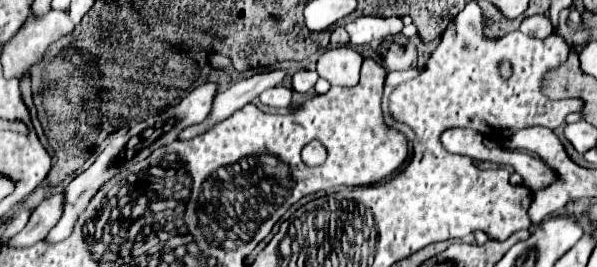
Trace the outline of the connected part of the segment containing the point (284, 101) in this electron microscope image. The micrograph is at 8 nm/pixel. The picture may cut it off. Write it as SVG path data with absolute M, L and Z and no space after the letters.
M275 85L273 89L267 89L261 93L259 101L263 105L271 105L273 109L287 109L291 105L291 95L293 91L285 85Z

